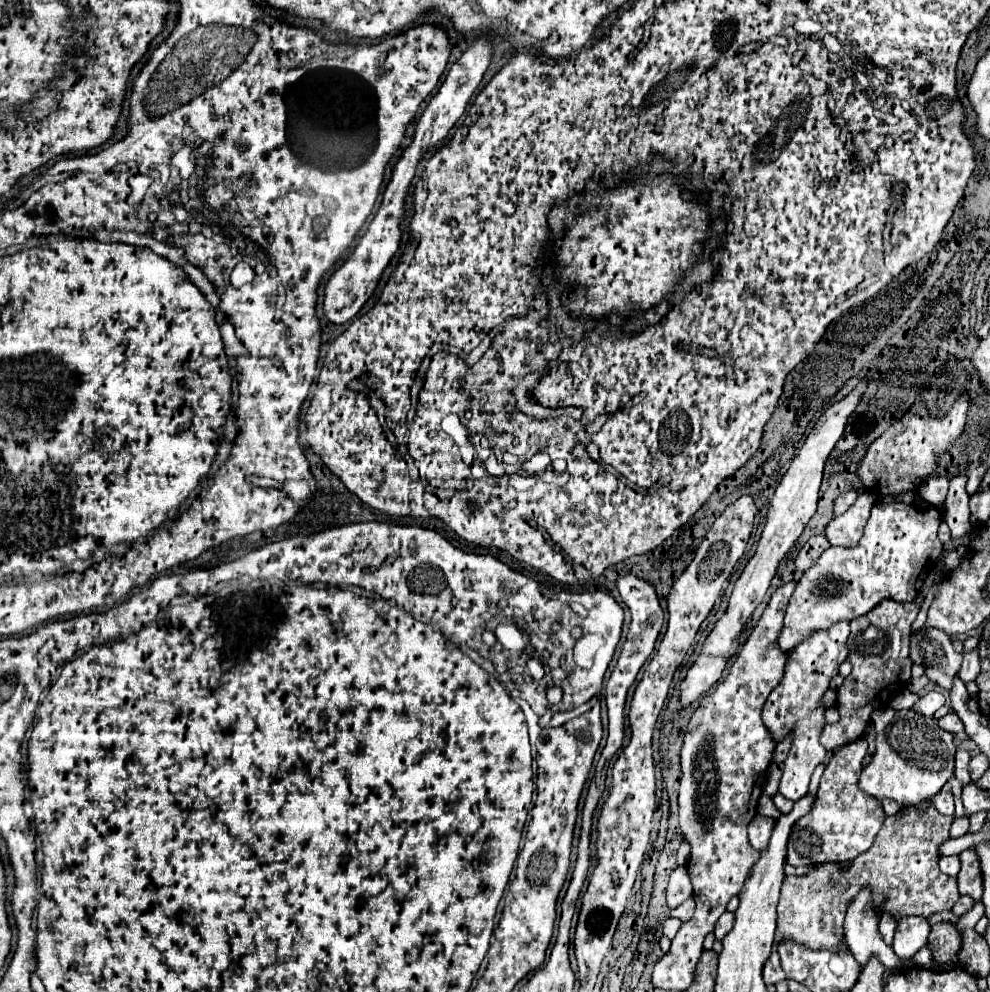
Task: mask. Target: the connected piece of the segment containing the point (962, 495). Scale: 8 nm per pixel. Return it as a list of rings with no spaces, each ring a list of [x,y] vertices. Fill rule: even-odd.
[[[966,474],[954,476],[950,480],[950,490],[946,496],[946,514],[944,522],[952,530],[952,538],[964,536],[970,530],[970,508],[968,508],[970,496],[966,494]]]

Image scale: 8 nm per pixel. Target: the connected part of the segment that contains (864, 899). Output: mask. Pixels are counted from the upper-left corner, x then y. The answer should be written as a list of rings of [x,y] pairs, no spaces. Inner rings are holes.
[[[870,888],[860,890],[854,902],[850,902],[844,920],[844,940],[860,966],[864,966],[870,956],[876,956],[890,970],[898,971],[914,965],[913,957],[900,959],[892,946],[884,944],[878,932],[878,914],[872,904]]]

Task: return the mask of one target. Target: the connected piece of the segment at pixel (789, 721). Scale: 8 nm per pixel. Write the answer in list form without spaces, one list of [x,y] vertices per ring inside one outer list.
[[[836,622],[830,630],[816,630],[806,642],[800,642],[790,650],[790,662],[786,662],[786,674],[782,676],[782,686],[776,686],[762,708],[762,722],[770,730],[770,736],[777,743],[782,742],[788,734],[794,734],[788,758],[784,760],[782,778],[778,784],[778,794],[788,800],[798,800],[806,794],[810,776],[818,764],[824,762],[826,750],[820,746],[818,738],[822,728],[826,726],[822,706],[822,696],[830,688],[830,680],[838,674],[840,664],[848,658],[848,640],[850,624]]]

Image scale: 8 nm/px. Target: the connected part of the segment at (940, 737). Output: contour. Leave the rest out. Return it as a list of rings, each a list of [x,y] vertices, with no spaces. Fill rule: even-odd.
[[[882,708],[876,710],[876,714],[872,714],[872,724],[876,728],[876,754],[872,756],[872,762],[866,766],[866,770],[862,770],[860,774],[860,788],[878,798],[892,798],[898,804],[918,804],[928,796],[934,796],[942,790],[942,786],[948,782],[948,778],[954,774],[954,754],[956,754],[956,746],[954,746],[954,738],[950,732],[942,730],[934,718],[930,716],[920,716],[914,710],[892,710],[892,708]]]

